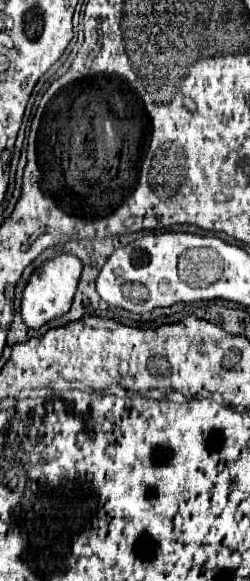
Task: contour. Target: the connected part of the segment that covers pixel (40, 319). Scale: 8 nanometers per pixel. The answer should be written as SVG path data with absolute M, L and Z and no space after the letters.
M58 254L52 260L46 260L30 278L24 298L22 298L22 318L26 326L30 328L40 328L46 322L66 314L72 306L72 298L76 294L76 286L82 274L82 260L74 254Z

